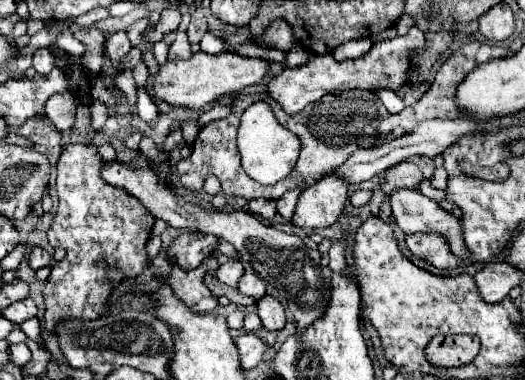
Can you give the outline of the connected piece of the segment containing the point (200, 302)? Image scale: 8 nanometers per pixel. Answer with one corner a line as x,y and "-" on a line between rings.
210,256
196,270
188,270
188,272
182,272
178,276
174,276
174,274
168,276
168,282
170,282
172,290
174,290
174,296
178,296
178,300
188,304
188,308
192,312
198,312
198,314
212,312
218,306
218,300
204,286
204,274
208,270
217,270
218,267
216,257

